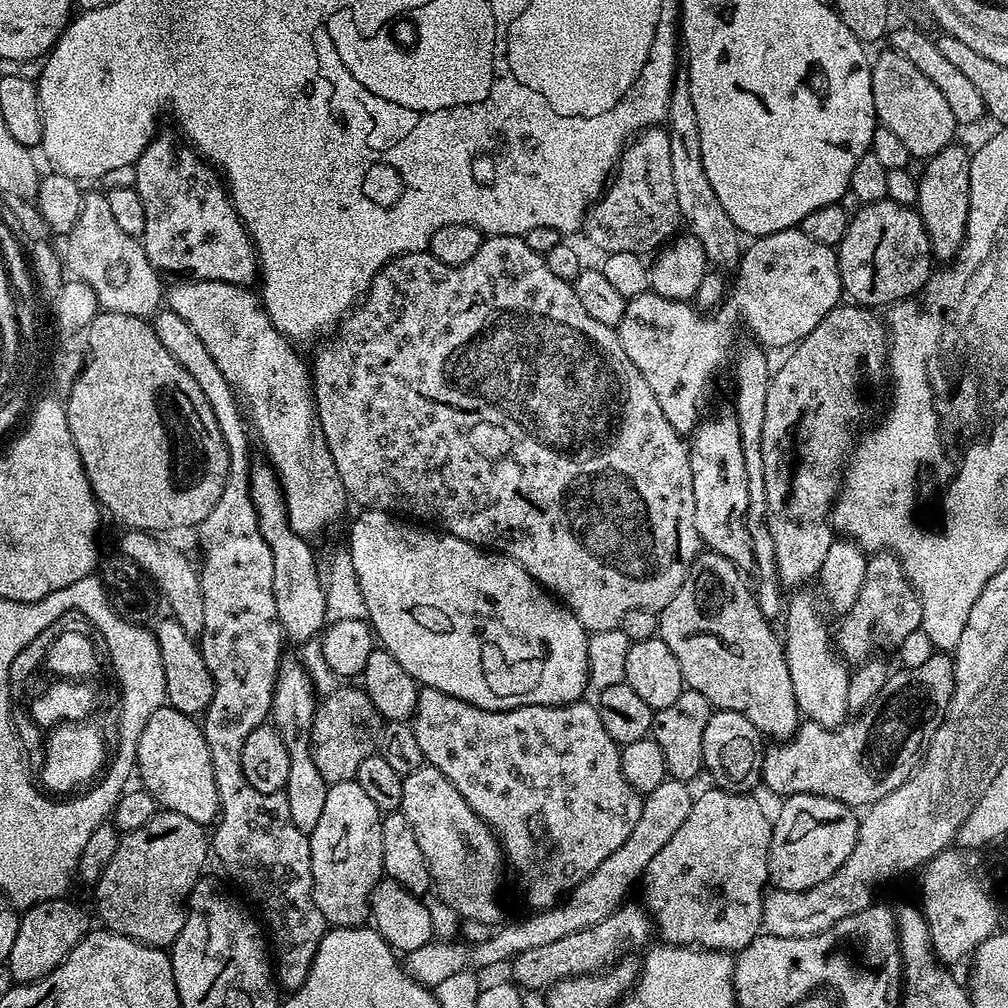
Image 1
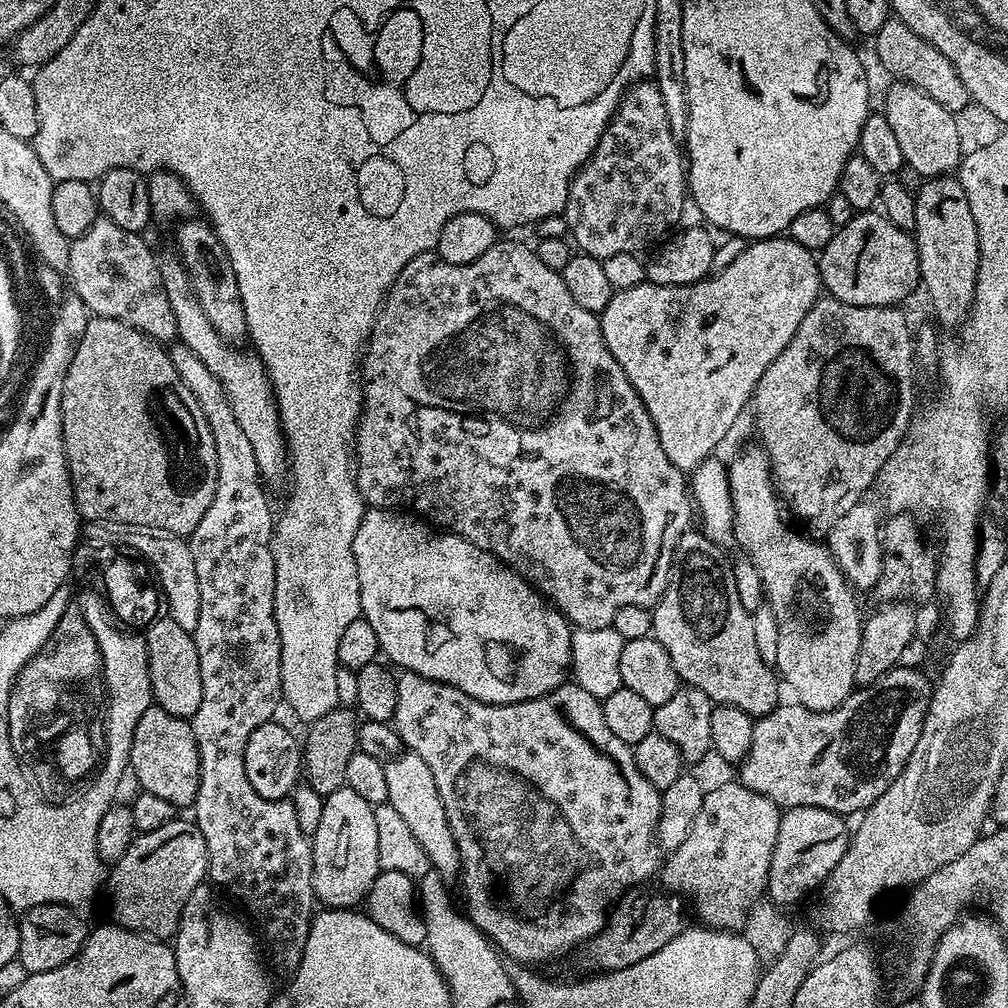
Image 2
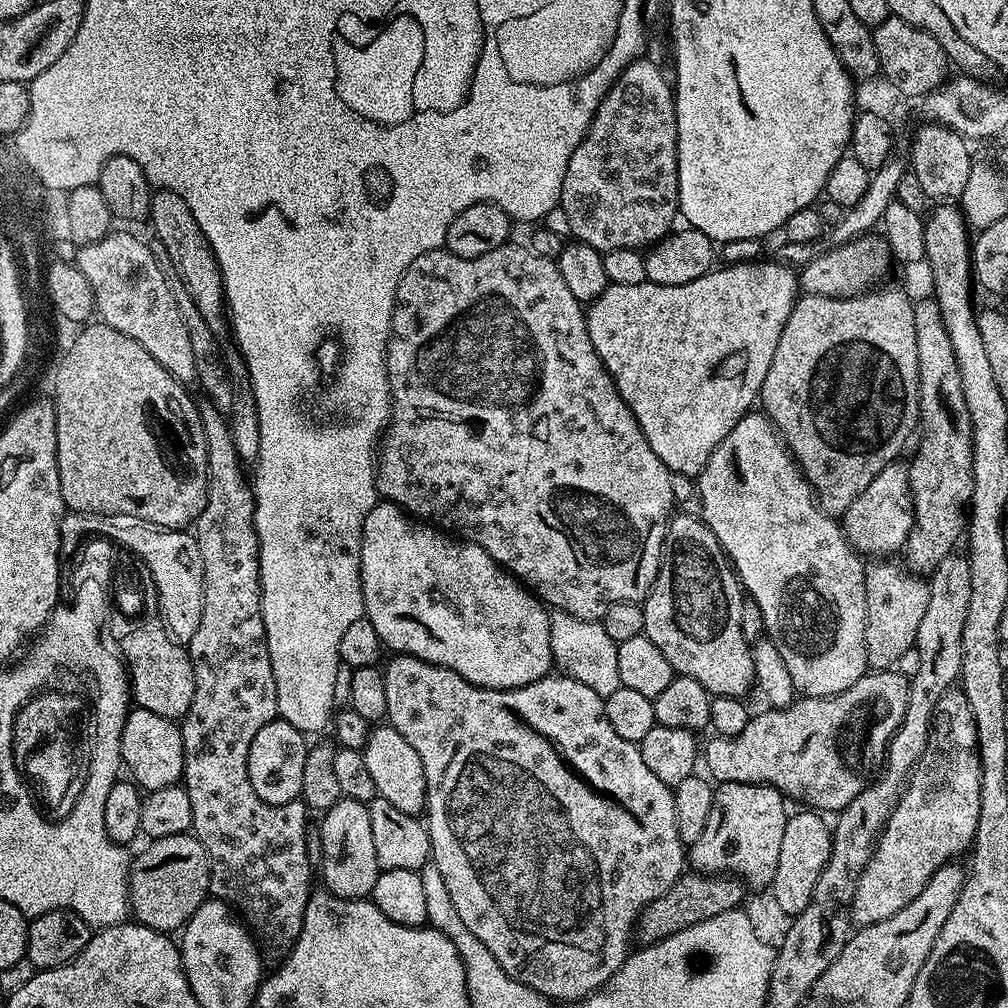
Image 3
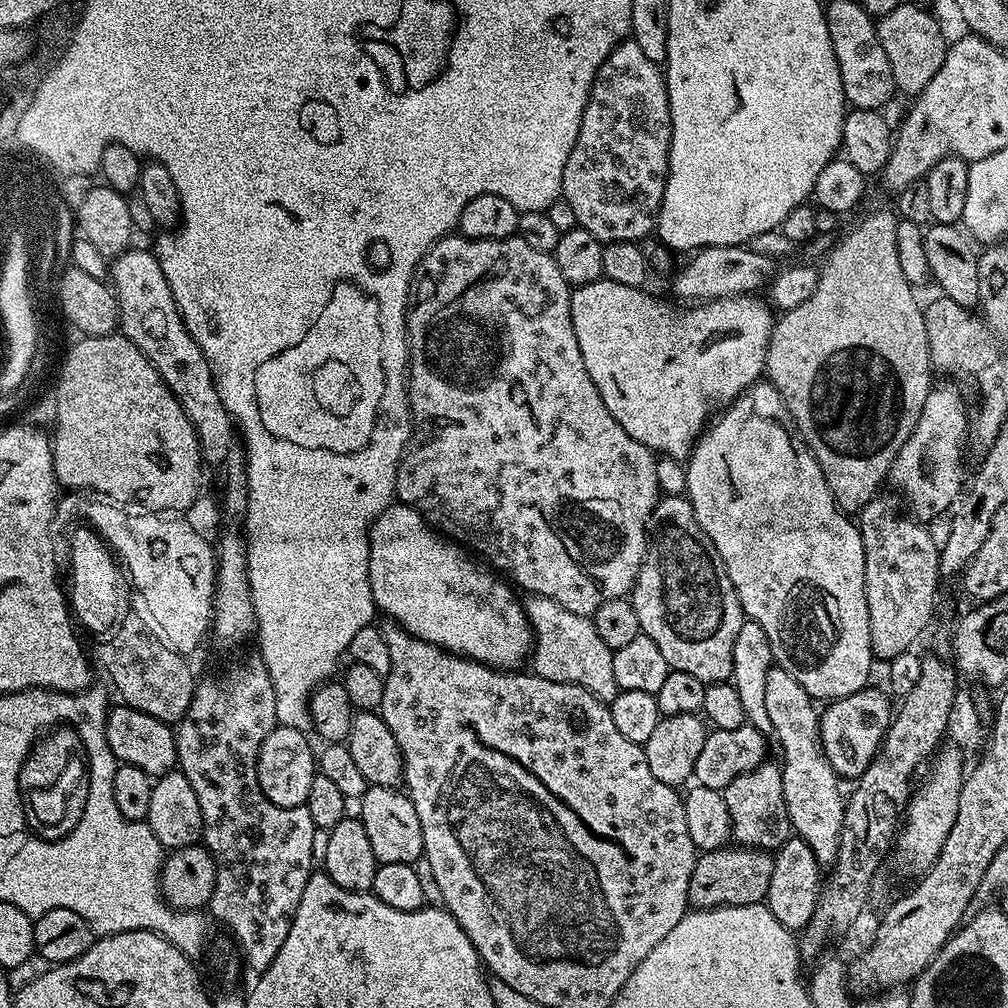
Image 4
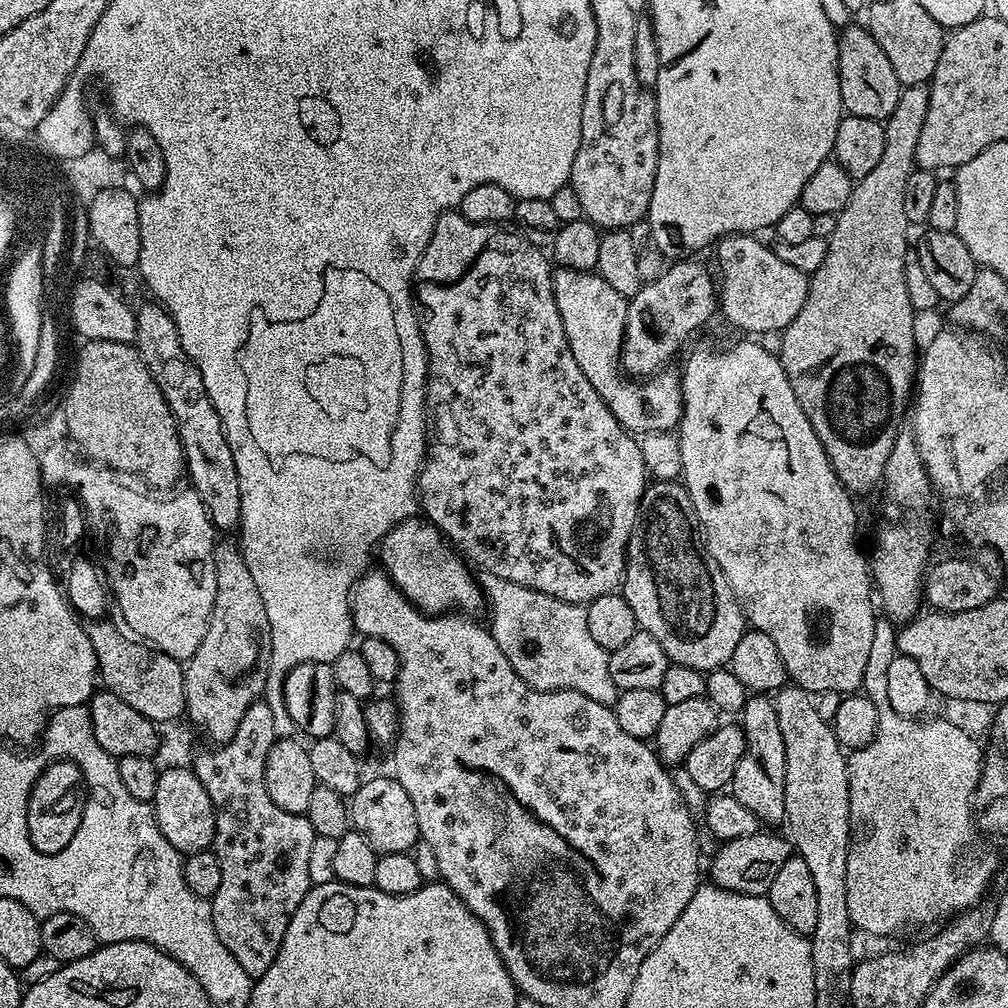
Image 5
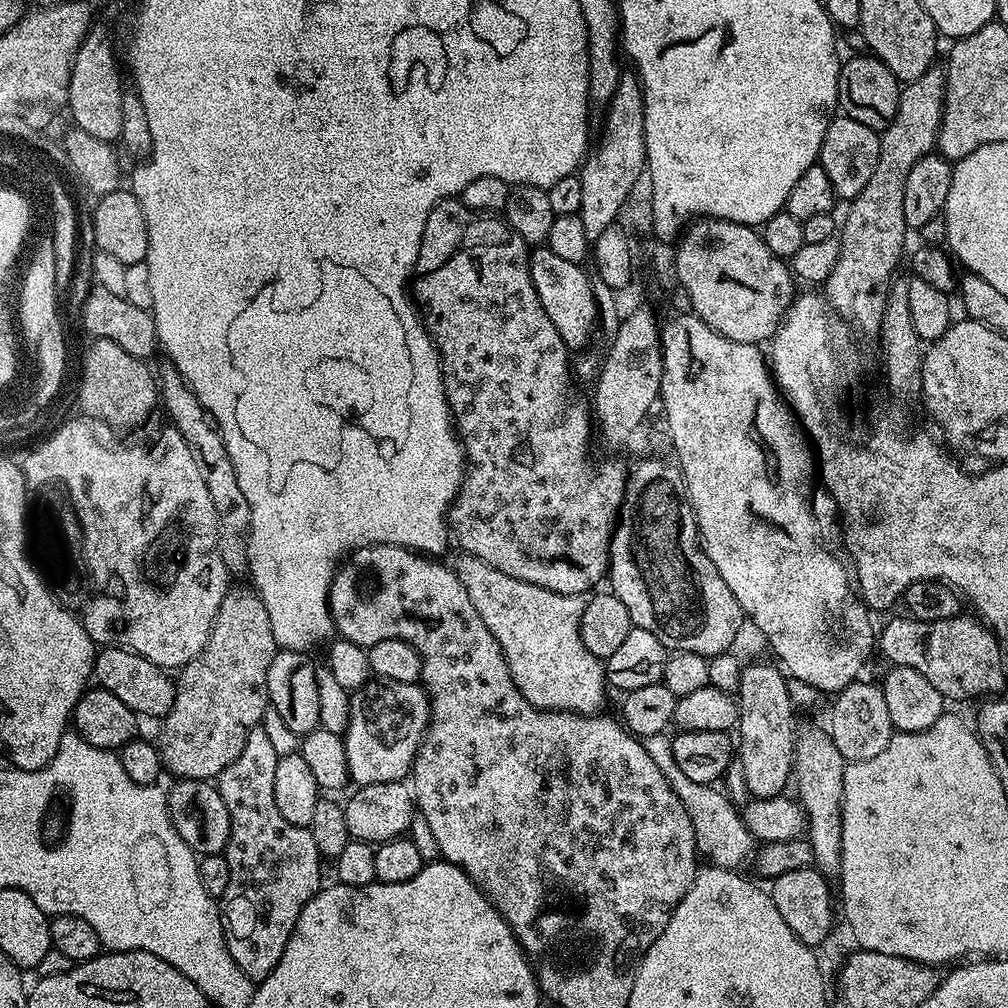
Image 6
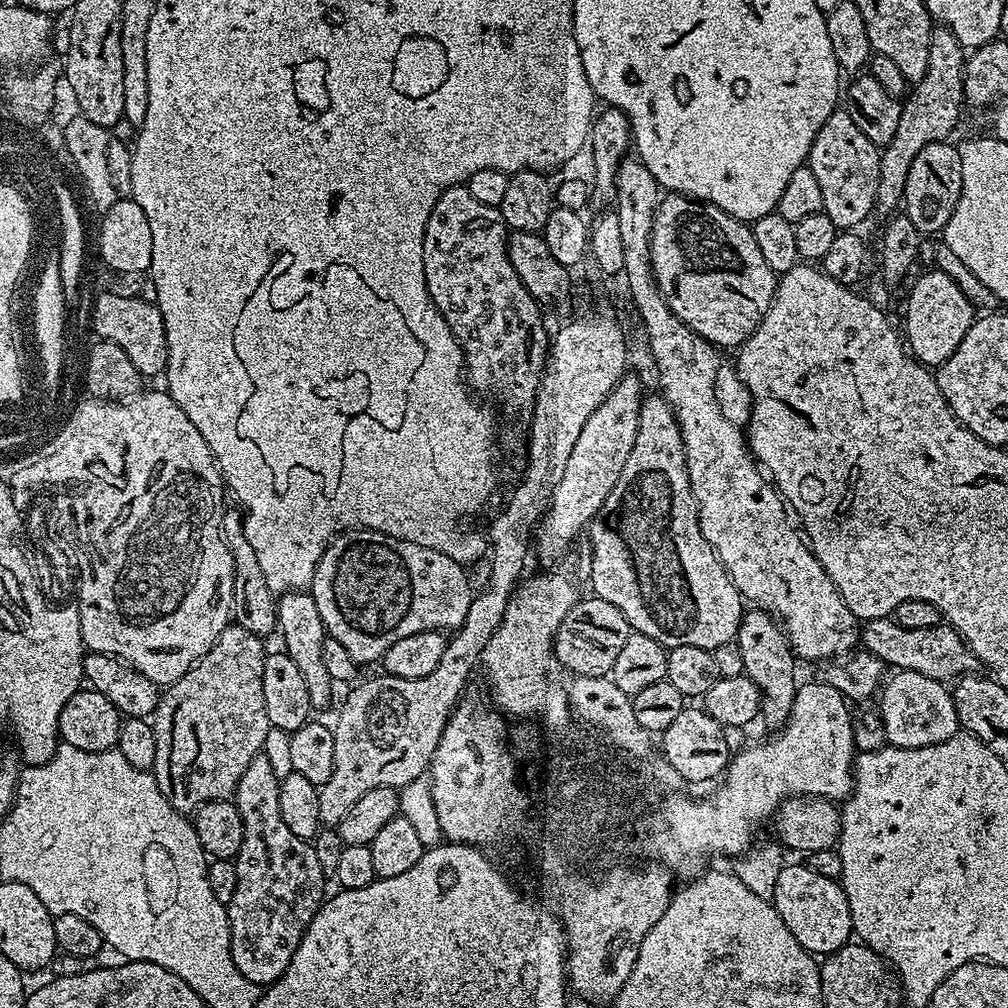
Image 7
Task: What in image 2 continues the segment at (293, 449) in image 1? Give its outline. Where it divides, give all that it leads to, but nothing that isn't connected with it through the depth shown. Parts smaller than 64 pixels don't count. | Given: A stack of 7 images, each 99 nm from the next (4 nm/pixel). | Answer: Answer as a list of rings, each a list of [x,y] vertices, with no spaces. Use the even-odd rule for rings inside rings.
[[[179,262],[165,263],[164,285],[166,298],[170,298],[170,310],[174,310],[176,335],[179,343],[190,346],[199,360],[222,382],[222,390],[226,390],[226,398],[230,398],[230,406],[234,409],[234,418],[238,418],[238,426],[246,433],[250,447],[254,450],[254,458],[258,462],[258,470],[265,481],[276,480],[287,473],[290,468],[288,443],[284,441],[284,430],[280,426],[280,411],[276,408],[276,395],[272,393],[272,382],[268,379],[268,371],[264,368],[259,356],[251,351],[239,352],[239,347],[223,340],[207,320],[202,306],[196,300],[195,294],[185,275],[185,268]]]

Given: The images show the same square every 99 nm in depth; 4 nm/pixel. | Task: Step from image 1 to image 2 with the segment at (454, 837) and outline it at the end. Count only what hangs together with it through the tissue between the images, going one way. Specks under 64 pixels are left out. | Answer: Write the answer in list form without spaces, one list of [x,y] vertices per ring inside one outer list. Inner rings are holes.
[[[405,750],[387,761],[384,769],[388,803],[394,806],[394,810],[398,810],[398,814],[406,821],[406,826],[410,826],[410,831],[414,838],[418,838],[422,850],[426,850],[435,872],[445,878],[451,878],[455,872],[457,875],[461,871],[460,851],[456,849],[456,840],[452,837],[444,803],[436,789],[434,774],[430,774],[430,766],[426,766],[418,754]]]

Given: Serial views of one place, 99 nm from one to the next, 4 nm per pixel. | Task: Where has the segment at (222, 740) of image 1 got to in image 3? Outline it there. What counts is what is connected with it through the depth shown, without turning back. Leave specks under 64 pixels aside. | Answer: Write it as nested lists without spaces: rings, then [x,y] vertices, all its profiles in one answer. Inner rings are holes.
[[[204,402],[199,405],[200,417],[202,418],[202,430],[206,434],[206,454],[208,455],[208,504],[202,510],[202,514],[196,519],[194,535],[198,554],[202,554],[202,570],[204,571],[204,601],[202,602],[202,622],[198,630],[194,630],[194,638],[187,641],[188,657],[192,659],[194,666],[194,702],[190,702],[190,710],[182,718],[180,733],[182,734],[182,746],[184,747],[184,779],[182,787],[190,794],[190,806],[194,810],[192,819],[192,832],[200,845],[208,855],[208,887],[211,895],[218,900],[225,900],[239,915],[243,923],[254,933],[262,948],[262,956],[265,961],[283,961],[291,948],[296,945],[298,934],[302,930],[302,922],[306,914],[308,897],[314,891],[312,885],[312,864],[308,861],[308,816],[310,812],[304,806],[277,806],[267,804],[258,794],[254,794],[254,786],[250,786],[248,777],[248,755],[250,754],[250,742],[254,742],[254,734],[266,726],[266,722],[277,719],[277,683],[274,682],[273,667],[270,664],[269,646],[266,640],[265,624],[261,616],[261,582],[260,582],[260,547],[256,537],[256,498],[253,485],[244,477],[246,471],[238,450],[234,450],[234,438],[228,429],[229,417],[219,412],[217,405],[212,402]]]

